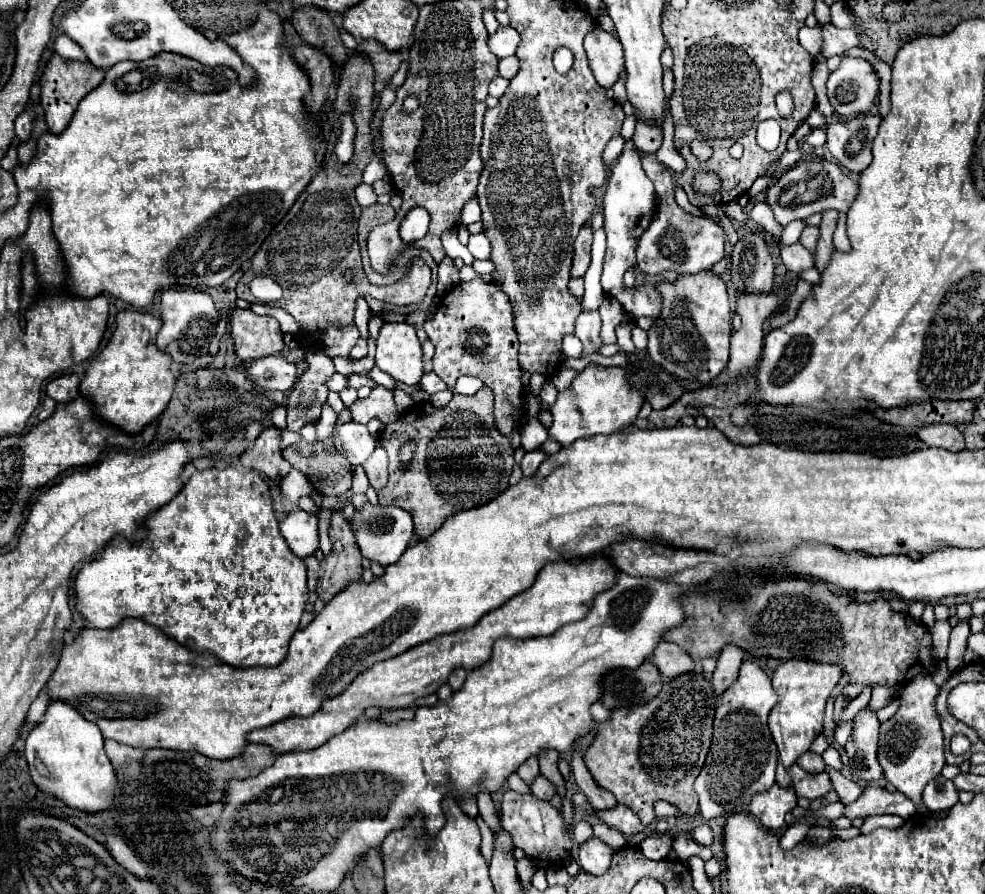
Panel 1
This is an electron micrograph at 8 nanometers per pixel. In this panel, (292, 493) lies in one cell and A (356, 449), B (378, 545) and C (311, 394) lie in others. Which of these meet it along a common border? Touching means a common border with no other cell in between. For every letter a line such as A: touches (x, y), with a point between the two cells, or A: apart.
A: apart
B: apart
C: apart

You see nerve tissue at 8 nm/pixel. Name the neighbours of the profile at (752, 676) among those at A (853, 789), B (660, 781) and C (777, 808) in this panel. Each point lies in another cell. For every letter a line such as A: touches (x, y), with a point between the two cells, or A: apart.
A: apart
B: touches (706, 755)
C: touches (756, 793)

